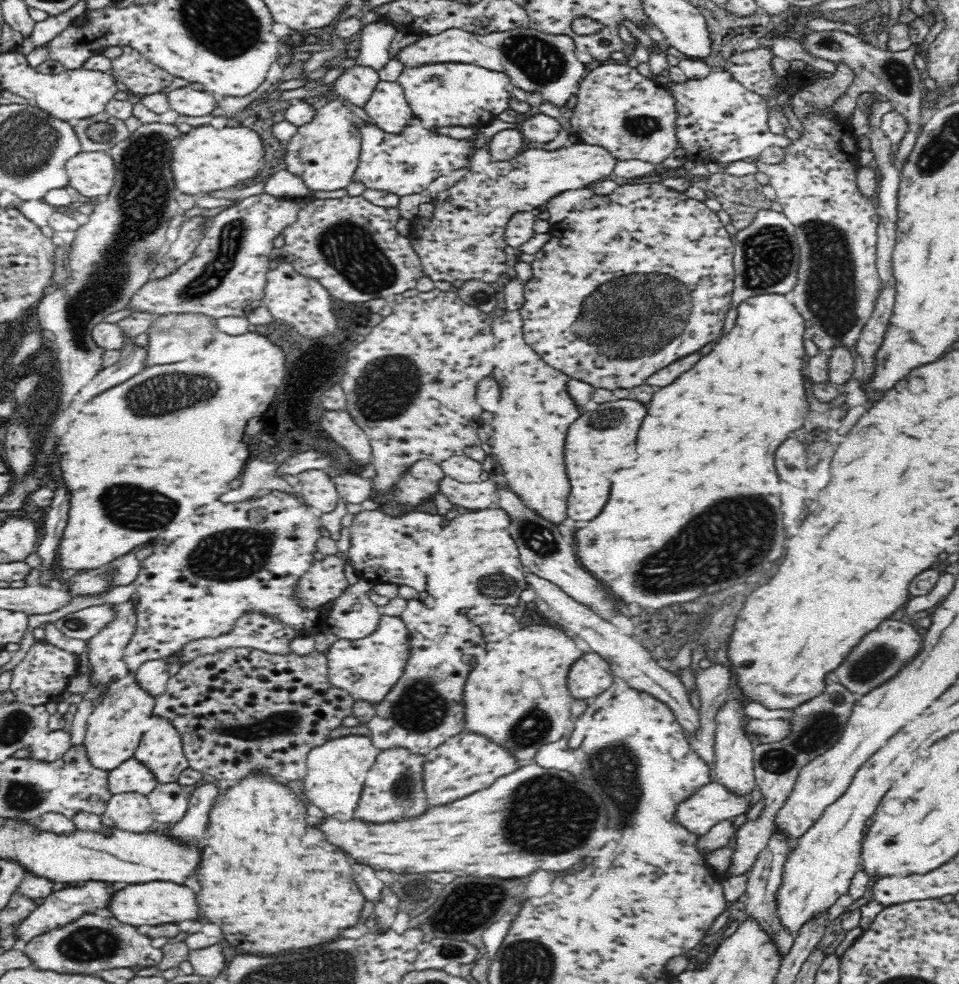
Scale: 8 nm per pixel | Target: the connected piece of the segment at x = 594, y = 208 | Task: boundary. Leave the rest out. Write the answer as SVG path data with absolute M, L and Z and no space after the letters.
M623 184L618 185L614 192L611 192L607 195L592 195L592 198L587 198L578 204L574 210L570 210L568 214L568 220L566 222L557 222L553 225L550 224L547 233L551 236L549 241L546 241L546 244L538 251L535 252L536 259L530 263L532 267L532 278L524 284L524 296L525 301L520 308L519 313L523 320L523 339L525 343L530 345L536 354L541 355L541 359L549 364L552 368L556 368L562 371L564 374L567 374L570 379L580 380L591 384L595 389L603 388L606 390L616 390L616 388L634 388L634 386L640 386L644 384L644 380L648 376L652 376L654 372L666 368L668 364L672 364L674 360L678 360L680 356L686 356L686 354L694 354L698 352L702 346L706 346L706 342L710 340L716 340L720 338L720 332L722 332L722 326L724 326L724 320L726 320L726 314L731 308L732 302L732 293L734 290L734 274L735 270L733 267L733 256L734 256L734 245L730 239L730 234L728 230L724 227L725 224L720 221L717 214L712 212L705 202L698 202L694 198L689 198L685 193L680 191L675 191L674 189L668 188L662 184Z

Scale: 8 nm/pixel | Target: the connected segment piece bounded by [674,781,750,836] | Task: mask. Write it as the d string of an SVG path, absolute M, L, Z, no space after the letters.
M710 781L676 806L676 819L688 831L702 836L722 820L733 820L748 810L750 795L736 795L728 787Z

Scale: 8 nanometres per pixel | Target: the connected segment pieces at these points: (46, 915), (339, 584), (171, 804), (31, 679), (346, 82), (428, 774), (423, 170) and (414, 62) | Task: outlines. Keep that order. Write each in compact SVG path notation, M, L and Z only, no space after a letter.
M88 880L80 886L70 886L70 888L55 888L50 896L44 898L44 904L37 905L16 928L16 935L29 943L35 936L48 932L50 929L58 928L58 926L66 926L74 920L78 920L84 914L94 914L96 910L104 910L110 906L110 898L114 896L116 886L114 884L104 884L104 882L94 882Z
M327 556L312 562L308 572L304 572L296 586L296 597L302 607L315 609L328 606L349 587L344 575L344 563L338 556Z
M177 782L158 783L147 797L154 820L162 824L178 822L188 810L188 796L183 786Z
M48 642L34 643L26 657L12 671L10 691L20 701L30 706L45 705L56 701L66 691L69 680L76 675L78 658Z
M354 66L344 70L343 74L336 78L333 89L347 102L364 109L364 104L370 100L380 81L378 71L374 68Z
M459 732L433 749L425 756L423 764L424 792L430 806L450 804L468 794L484 790L498 777L520 768L516 757L506 747L474 732Z
M366 118L360 131L361 152L354 181L362 182L367 189L385 190L400 197L424 192L440 176L463 169L477 152L472 138L455 140L454 137L436 133L436 129L427 129L422 124L408 125L400 134L390 134Z
M530 27L513 28L506 32L490 32L484 35L449 28L440 34L422 37L402 48L395 59L400 60L408 68L436 64L436 62L462 62L504 72L510 77L514 87L528 92L540 92L542 102L550 101L557 108L564 106L570 96L574 96L579 82L586 74L585 64L576 57L573 38L548 34Z

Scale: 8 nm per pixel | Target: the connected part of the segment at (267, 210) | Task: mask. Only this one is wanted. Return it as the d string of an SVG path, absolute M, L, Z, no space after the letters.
M261 193L224 209L207 228L186 264L170 276L150 280L125 308L150 314L204 313L212 318L246 317L261 306L267 284L272 241L290 226L303 208L304 200L282 199Z

